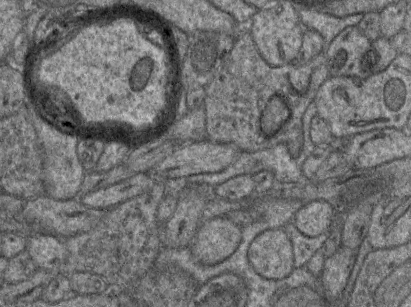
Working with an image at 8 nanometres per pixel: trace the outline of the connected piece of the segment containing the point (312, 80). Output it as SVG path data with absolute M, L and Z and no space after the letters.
M247 26L244 27L219 71L205 87L206 138L216 143L232 143L242 152L285 144L290 155L297 157L303 145L303 114L329 76L324 52L303 65L269 65L258 52Z

